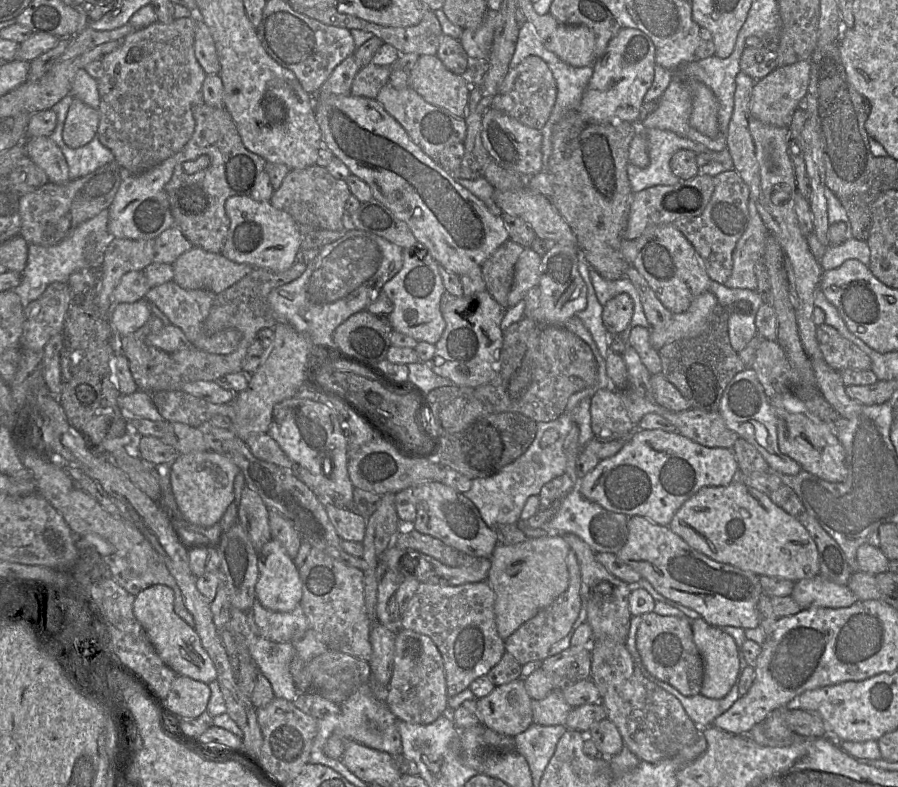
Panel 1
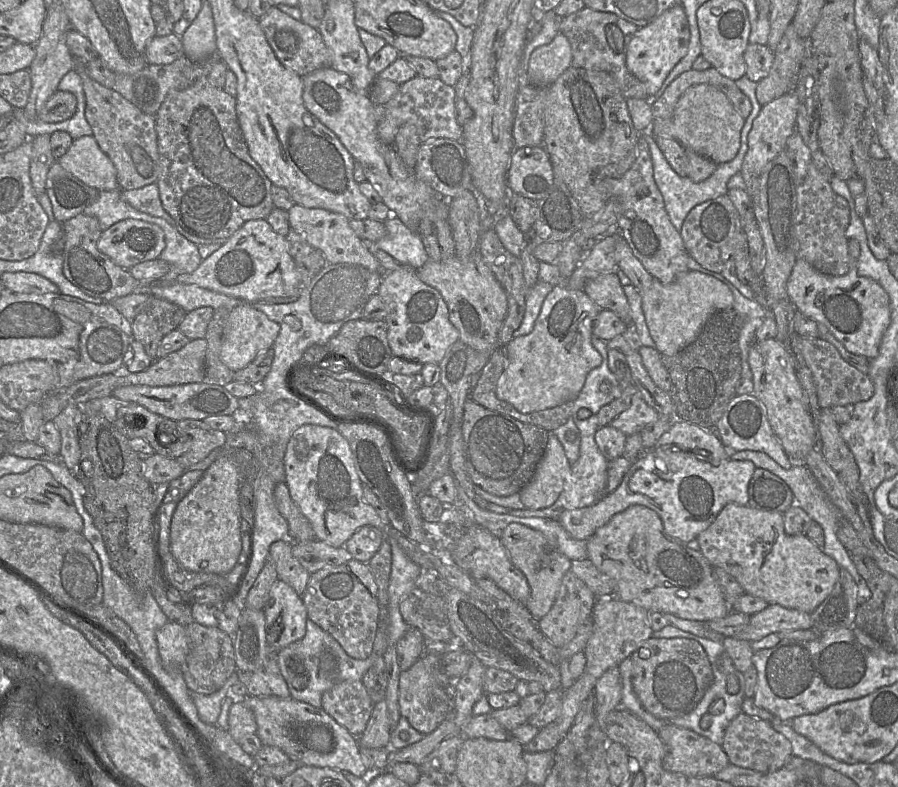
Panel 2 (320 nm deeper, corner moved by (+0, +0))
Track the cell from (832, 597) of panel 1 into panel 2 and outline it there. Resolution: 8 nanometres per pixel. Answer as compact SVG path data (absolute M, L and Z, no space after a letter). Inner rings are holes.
M773 604L750 616L748 625L733 638L751 643L772 633L784 630L807 630L812 627L813 623L809 613Z

